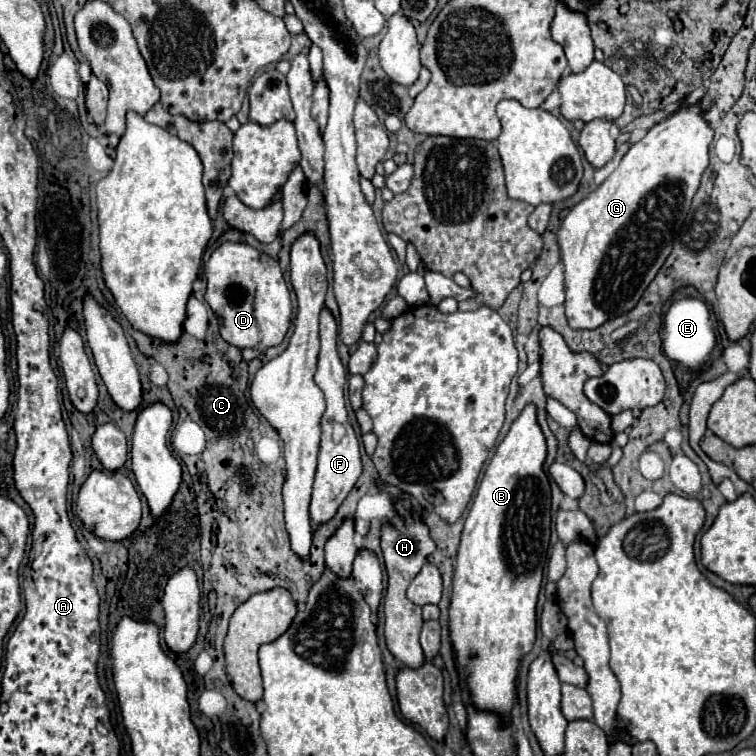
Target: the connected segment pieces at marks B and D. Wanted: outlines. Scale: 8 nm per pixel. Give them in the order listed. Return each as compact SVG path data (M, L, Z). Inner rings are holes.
M528 403L512 423L508 435L498 445L484 477L478 485L470 513L464 523L450 599L450 639L458 655L458 663L466 671L466 687L470 703L482 711L498 713L510 723L514 705L516 677L522 655L526 655L536 639L536 601L542 583L542 571L548 559L550 539L550 481L544 473L546 437L536 419L534 403Z
M226 241L210 255L204 265L204 275L208 283L204 299L216 317L222 319L220 335L224 341L236 345L238 349L252 347L258 351L282 343L290 327L292 303L282 271L272 257L248 243Z

